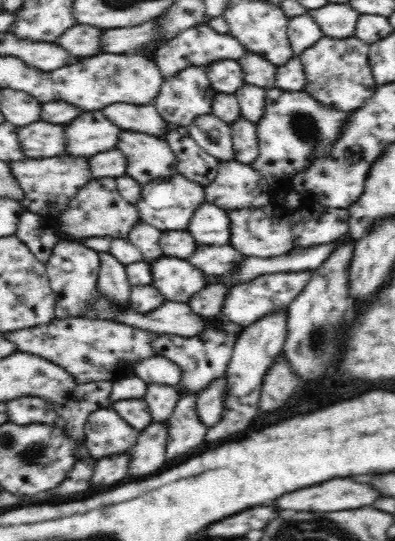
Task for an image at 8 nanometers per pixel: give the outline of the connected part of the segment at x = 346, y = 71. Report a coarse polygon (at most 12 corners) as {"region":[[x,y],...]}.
{"region":[[323,36],[298,57],[302,90],[359,109],[378,86],[369,44]]}

